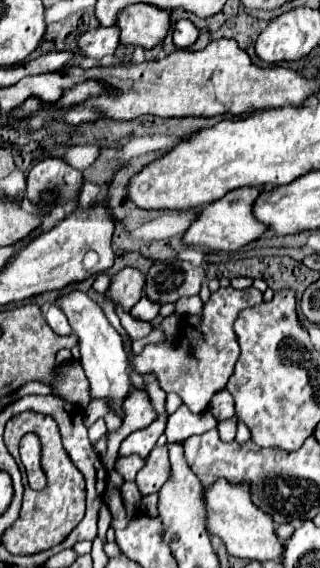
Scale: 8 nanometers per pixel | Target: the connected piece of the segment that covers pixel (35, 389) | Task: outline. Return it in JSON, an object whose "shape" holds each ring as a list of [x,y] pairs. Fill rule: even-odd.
{"shape":[[[33,381],[23,385],[17,393],[20,398],[30,394],[49,395],[52,394],[52,388],[44,383]]]}

